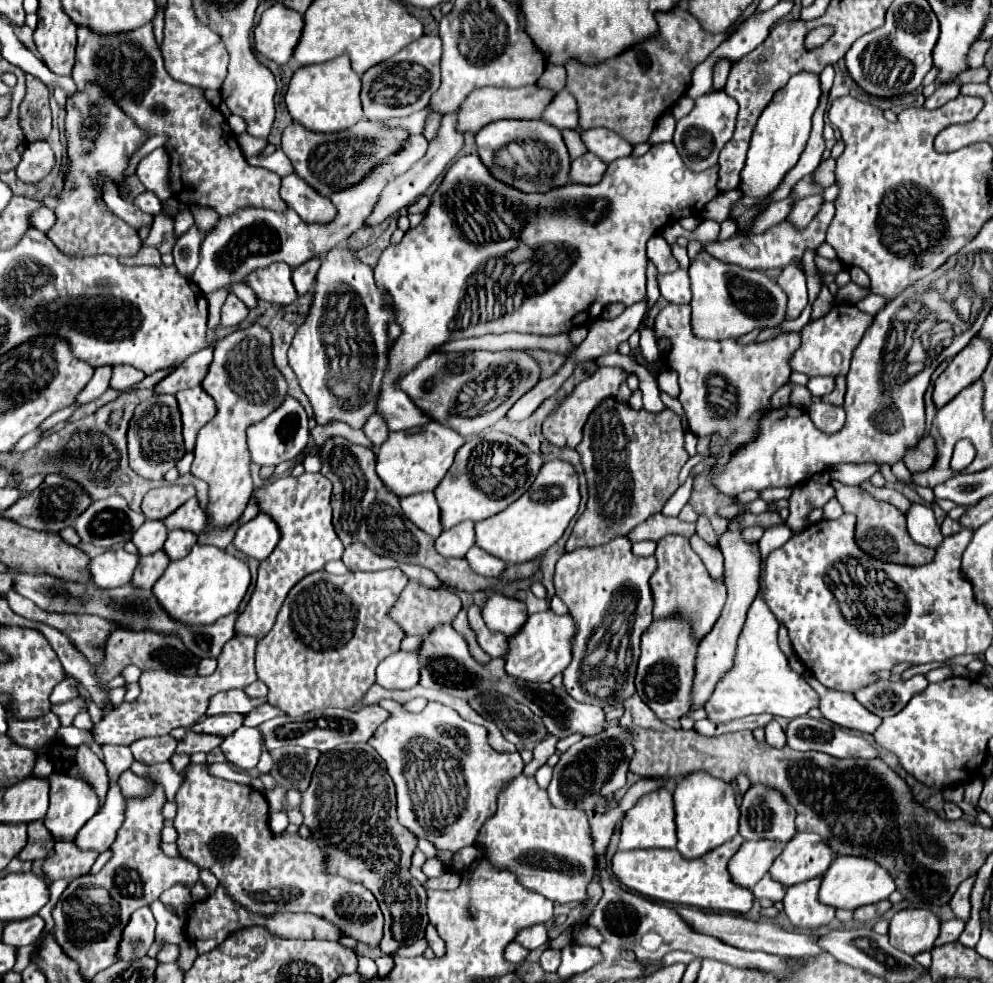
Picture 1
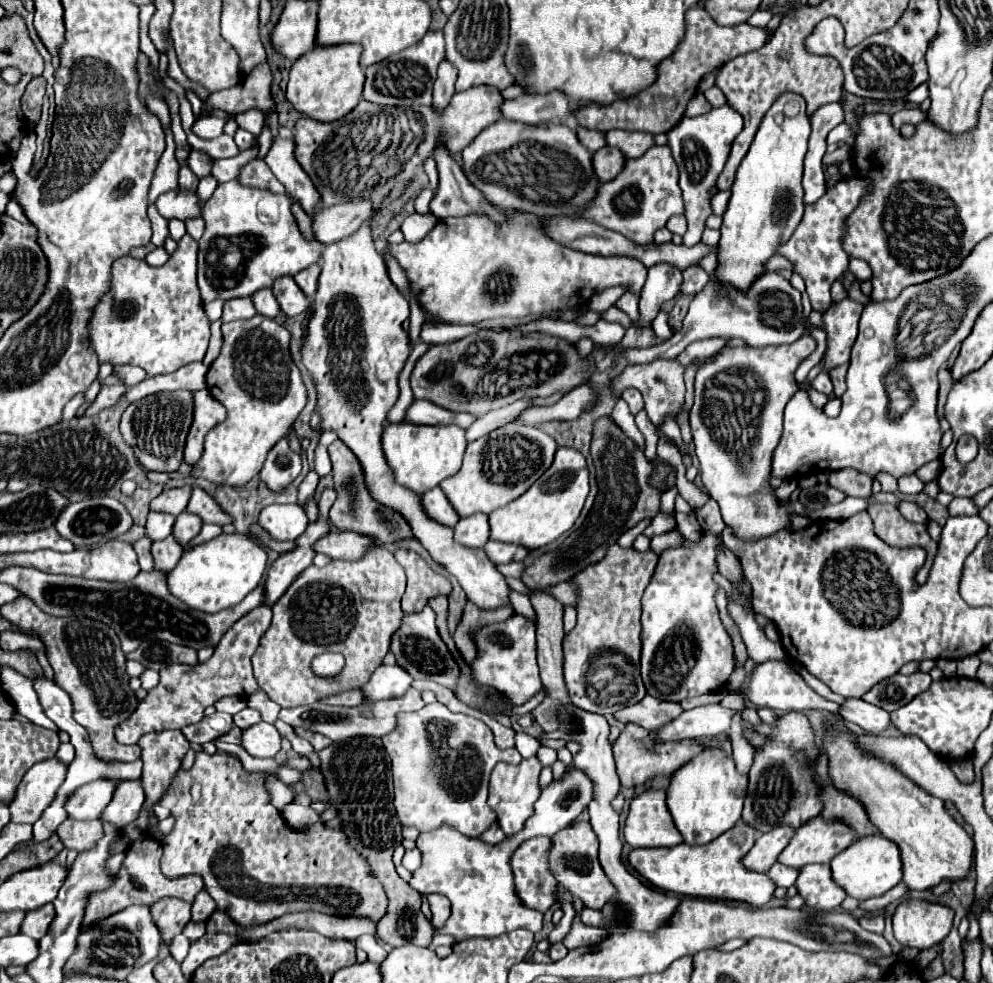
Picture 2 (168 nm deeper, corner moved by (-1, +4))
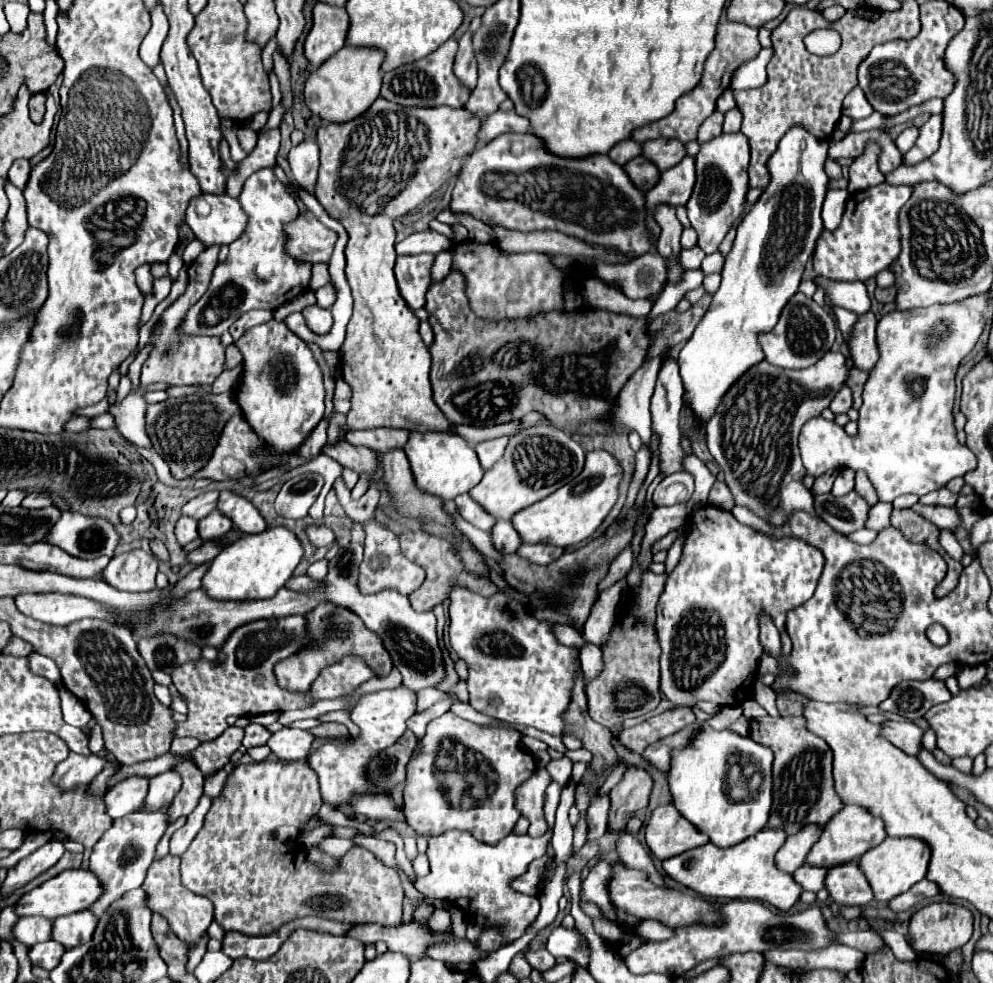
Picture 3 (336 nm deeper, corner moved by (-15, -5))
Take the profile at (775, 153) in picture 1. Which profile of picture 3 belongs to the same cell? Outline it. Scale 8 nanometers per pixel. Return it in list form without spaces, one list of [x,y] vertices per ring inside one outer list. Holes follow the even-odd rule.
[[[791,127],[785,133],[779,149],[767,163],[771,183],[737,227],[737,239],[721,271],[721,287],[679,353],[677,365],[685,389],[683,403],[701,425],[715,415],[723,393],[747,369],[765,359],[759,335],[769,333],[777,325],[783,305],[797,293],[805,263],[823,231],[821,205],[829,183],[823,171],[827,149],[827,141],[813,137],[801,127]]]

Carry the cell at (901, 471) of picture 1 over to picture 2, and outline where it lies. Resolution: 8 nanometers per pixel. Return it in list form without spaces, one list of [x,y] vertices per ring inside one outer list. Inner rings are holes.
[[[909,474],[909,476],[901,476],[899,482],[899,492],[903,494],[917,494],[923,490],[923,482],[915,476],[915,474]]]

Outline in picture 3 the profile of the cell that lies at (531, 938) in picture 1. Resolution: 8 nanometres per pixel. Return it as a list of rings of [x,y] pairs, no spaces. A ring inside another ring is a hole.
[[[447,831],[443,835],[429,837],[427,857],[431,861],[431,871],[429,875],[419,877],[415,887],[427,897],[443,899],[461,907],[467,915],[483,915],[487,919],[487,927],[497,925],[505,937],[505,943],[513,943],[537,919],[539,899],[513,891],[509,883],[525,873],[533,859],[541,859],[545,855],[549,841],[551,831],[537,839],[509,833],[495,845],[481,843],[467,831]]]

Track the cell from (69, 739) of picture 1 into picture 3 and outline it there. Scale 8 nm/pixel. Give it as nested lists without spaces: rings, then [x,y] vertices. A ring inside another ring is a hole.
[[[165,771],[161,775],[151,777],[149,793],[147,793],[147,799],[145,799],[145,809],[155,811],[155,809],[171,803],[175,793],[179,793],[181,783],[183,781],[179,779],[179,773],[175,773],[175,771]]]

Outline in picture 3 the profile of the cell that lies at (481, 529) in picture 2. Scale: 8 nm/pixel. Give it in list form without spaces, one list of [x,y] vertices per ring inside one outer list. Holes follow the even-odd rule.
[[[497,521],[495,527],[491,529],[491,539],[493,539],[493,547],[503,553],[515,553],[521,545],[519,533],[511,525],[511,521]]]

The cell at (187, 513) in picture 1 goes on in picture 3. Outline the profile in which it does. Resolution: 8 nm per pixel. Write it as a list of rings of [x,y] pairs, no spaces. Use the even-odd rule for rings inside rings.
[[[221,491],[217,509],[223,515],[227,515],[233,521],[233,525],[243,533],[261,533],[267,529],[267,523],[261,517],[261,513],[253,507],[251,501],[247,501],[241,495],[235,495],[231,491]]]

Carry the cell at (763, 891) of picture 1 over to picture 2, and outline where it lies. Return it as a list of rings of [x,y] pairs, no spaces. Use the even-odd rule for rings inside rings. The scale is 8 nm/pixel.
[[[773,864],[767,872],[767,876],[773,880],[775,886],[783,886],[783,888],[791,888],[797,880],[797,870],[795,868],[789,868],[789,866],[783,866],[783,864]]]

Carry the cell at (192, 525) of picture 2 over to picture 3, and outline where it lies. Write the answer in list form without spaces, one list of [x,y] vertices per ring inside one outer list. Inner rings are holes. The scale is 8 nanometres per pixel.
[[[213,511],[213,513],[209,513],[207,517],[203,517],[199,521],[199,537],[205,539],[205,541],[223,537],[231,529],[233,529],[233,521],[229,517],[225,517],[223,513],[219,513],[219,511]]]

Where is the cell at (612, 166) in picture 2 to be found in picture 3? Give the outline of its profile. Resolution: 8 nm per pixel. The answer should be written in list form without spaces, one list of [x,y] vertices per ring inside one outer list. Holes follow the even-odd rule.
[[[643,155],[631,159],[631,161],[625,165],[625,171],[627,171],[627,175],[631,177],[631,181],[635,183],[635,187],[639,187],[641,191],[651,189],[651,187],[659,181],[659,173],[661,173],[661,171],[657,169],[657,165],[651,163],[649,159],[645,159]]]

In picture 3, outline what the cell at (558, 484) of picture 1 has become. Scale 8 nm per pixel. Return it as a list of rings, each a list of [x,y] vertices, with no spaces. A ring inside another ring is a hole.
[[[589,451],[583,473],[579,477],[575,477],[571,483],[557,489],[553,495],[549,495],[549,497],[537,501],[537,503],[525,507],[523,511],[515,513],[513,519],[511,519],[513,527],[519,531],[523,543],[549,541],[551,545],[559,545],[559,547],[571,547],[575,543],[581,543],[581,541],[589,539],[595,533],[595,529],[605,521],[605,517],[613,509],[613,505],[617,503],[621,479],[623,479],[623,467],[621,467],[621,463],[619,463],[619,459],[615,455],[611,455],[609,451]]]

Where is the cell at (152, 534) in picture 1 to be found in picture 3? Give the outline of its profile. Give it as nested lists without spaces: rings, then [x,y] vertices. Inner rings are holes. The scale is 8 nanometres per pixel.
[[[181,517],[177,521],[175,535],[177,535],[177,541],[181,545],[187,545],[187,543],[195,541],[199,537],[199,533],[197,533],[197,519],[193,519],[193,517]]]

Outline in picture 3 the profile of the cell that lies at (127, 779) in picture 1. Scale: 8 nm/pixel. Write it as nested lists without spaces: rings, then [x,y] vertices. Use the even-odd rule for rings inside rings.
[[[261,761],[251,765],[237,765],[235,773],[229,775],[221,797],[213,799],[213,805],[205,817],[205,823],[189,849],[181,855],[181,883],[189,891],[209,897],[215,907],[215,921],[225,931],[239,931],[249,935],[269,935],[283,923],[297,917],[323,917],[345,923],[379,923],[399,925],[403,887],[395,869],[383,865],[371,851],[363,847],[349,849],[335,873],[321,873],[305,857],[305,847],[295,841],[275,841],[273,831],[281,825],[304,828],[306,822],[321,807],[319,783],[307,761]]]

